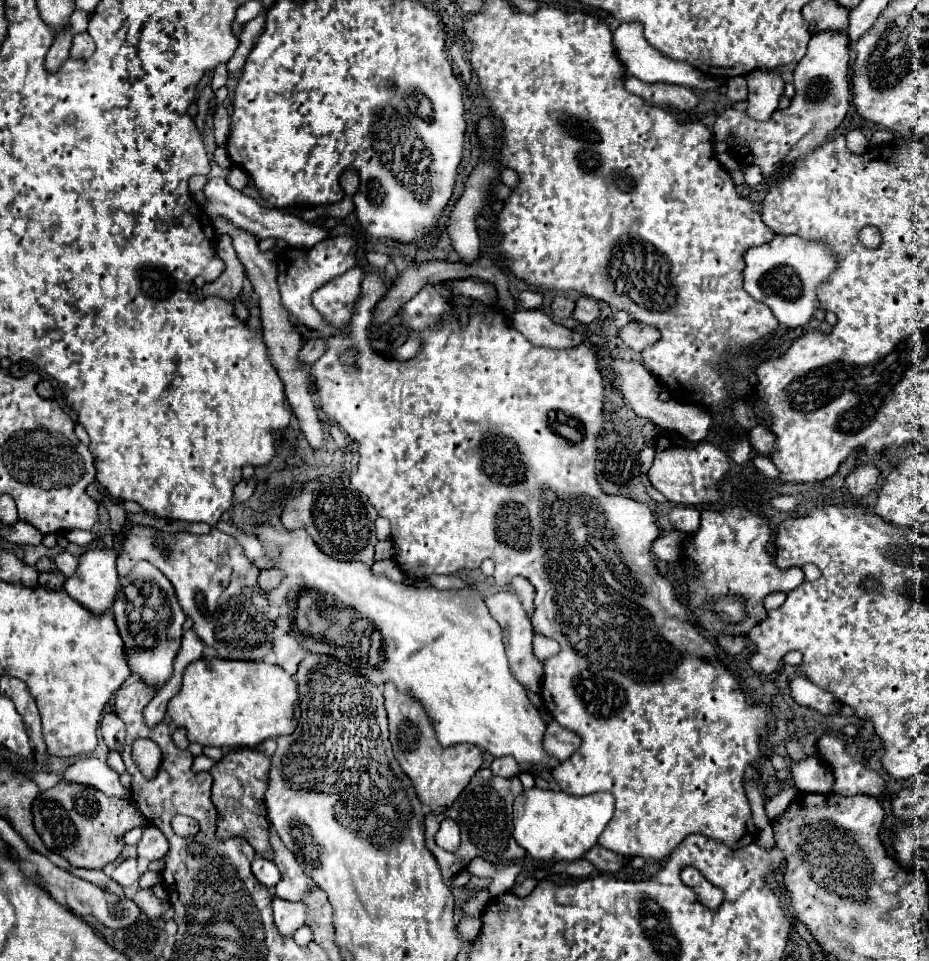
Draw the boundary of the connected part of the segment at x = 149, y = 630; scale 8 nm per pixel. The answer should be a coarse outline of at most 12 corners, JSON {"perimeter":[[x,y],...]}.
{"perimeter":[[142,560],[112,614],[146,684],[170,678],[186,620],[174,586]]}

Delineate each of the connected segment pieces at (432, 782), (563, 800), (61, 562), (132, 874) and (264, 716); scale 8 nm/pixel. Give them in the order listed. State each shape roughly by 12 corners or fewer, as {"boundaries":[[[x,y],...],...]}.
{"boundaries":[[[386,684],[390,744],[432,814],[482,764],[474,744],[442,748],[416,700]],[[530,788],[514,840],[536,862],[582,858],[614,796]],[[70,552],[54,556],[56,568],[64,576],[76,572],[76,558]],[[134,858],[124,860],[110,878],[120,886],[140,880]],[[202,658],[168,714],[190,742],[256,748],[294,732],[276,664]]]}

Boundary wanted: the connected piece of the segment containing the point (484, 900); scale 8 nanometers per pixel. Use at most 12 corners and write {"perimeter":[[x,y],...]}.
{"perimeter":[[486,890],[466,900],[464,916],[480,916],[492,894]]}

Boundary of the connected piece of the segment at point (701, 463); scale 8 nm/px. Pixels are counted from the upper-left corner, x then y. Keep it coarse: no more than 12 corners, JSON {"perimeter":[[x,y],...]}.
{"perimeter":[[656,440],[650,482],[670,502],[720,500],[728,472],[712,442]]}

